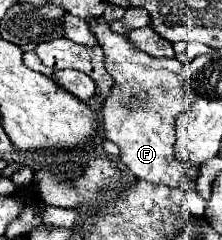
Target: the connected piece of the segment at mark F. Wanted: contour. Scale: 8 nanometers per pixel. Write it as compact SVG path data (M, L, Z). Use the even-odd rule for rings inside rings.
M87 16L85 22L91 26L95 38L99 38L99 44L107 58L107 70L115 78L115 90L111 92L111 98L105 100L101 110L101 126L105 138L119 146L121 162L137 178L147 180L151 184L179 186L185 192L187 202L191 202L191 214L203 216L205 200L197 194L195 182L189 178L191 168L175 160L175 122L179 114L183 114L183 110L187 110L187 106L197 99L191 88L192 73L189 66L181 64L177 58L149 56L147 52L139 50L127 36L107 30L107 22L97 16ZM141 90L149 92L149 100L145 102L145 106L139 110L127 108L129 98L139 94Z

